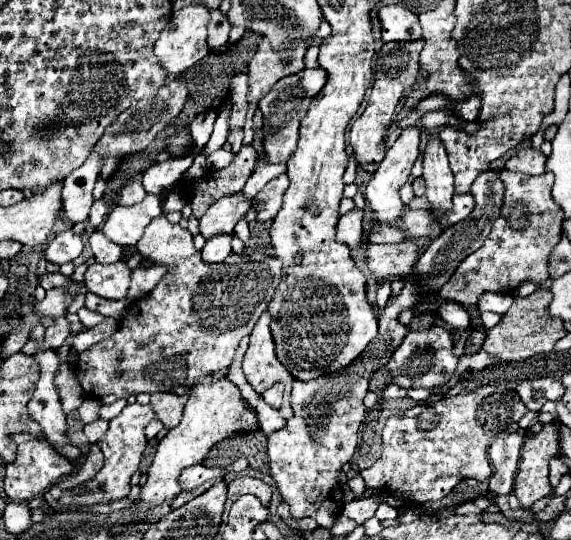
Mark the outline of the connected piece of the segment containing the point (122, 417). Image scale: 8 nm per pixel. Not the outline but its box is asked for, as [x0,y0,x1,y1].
[57,403,155,515]

